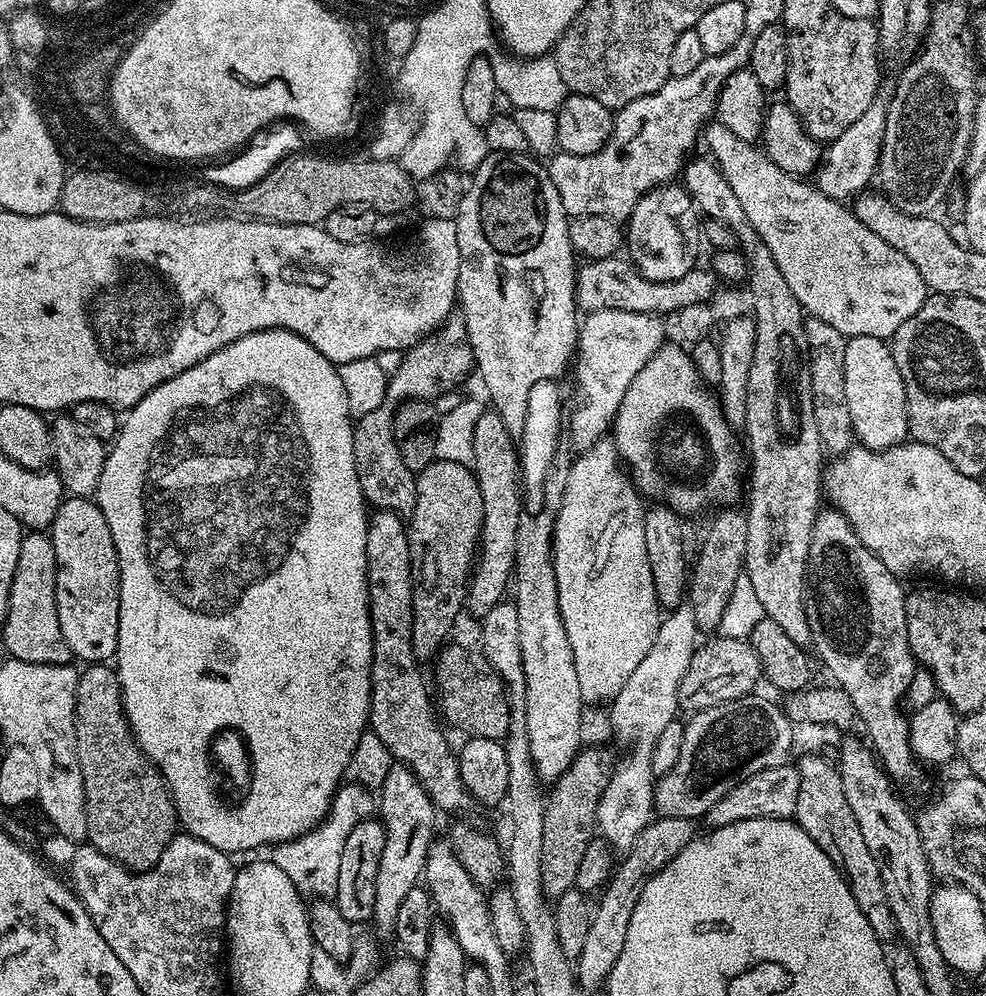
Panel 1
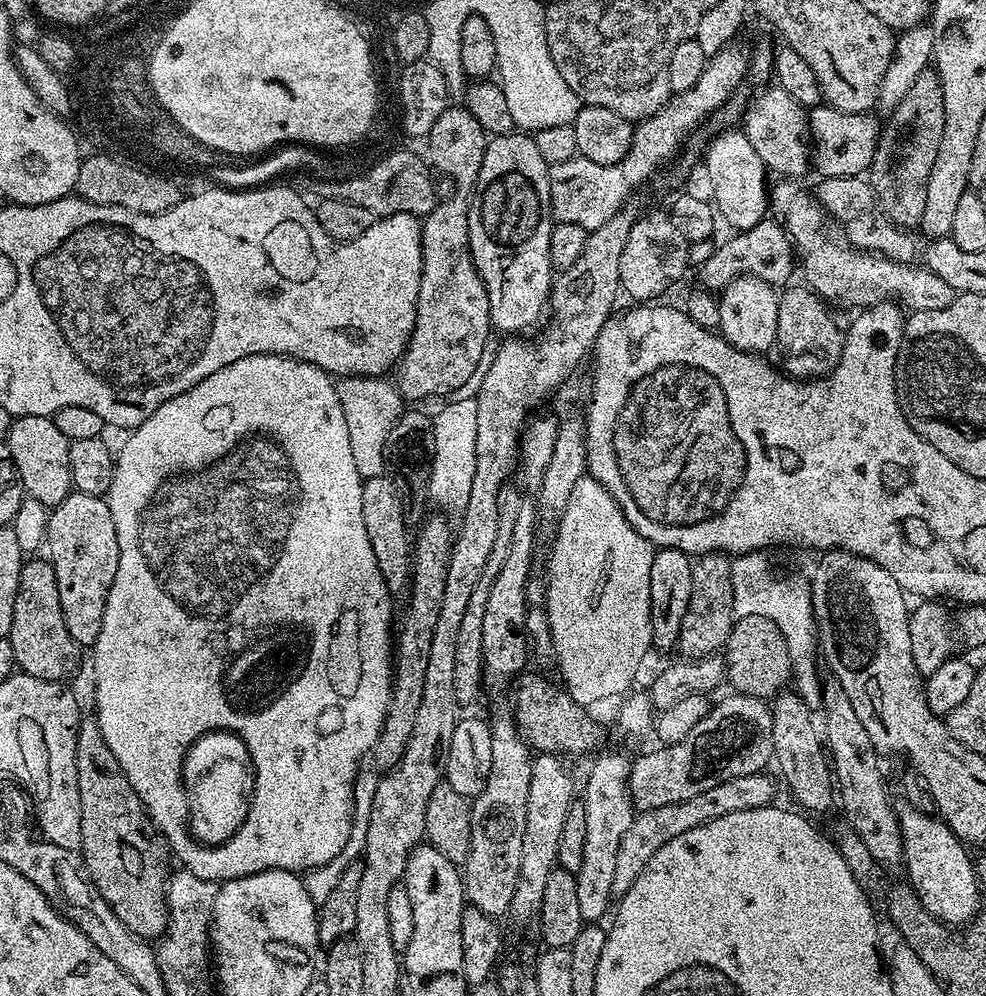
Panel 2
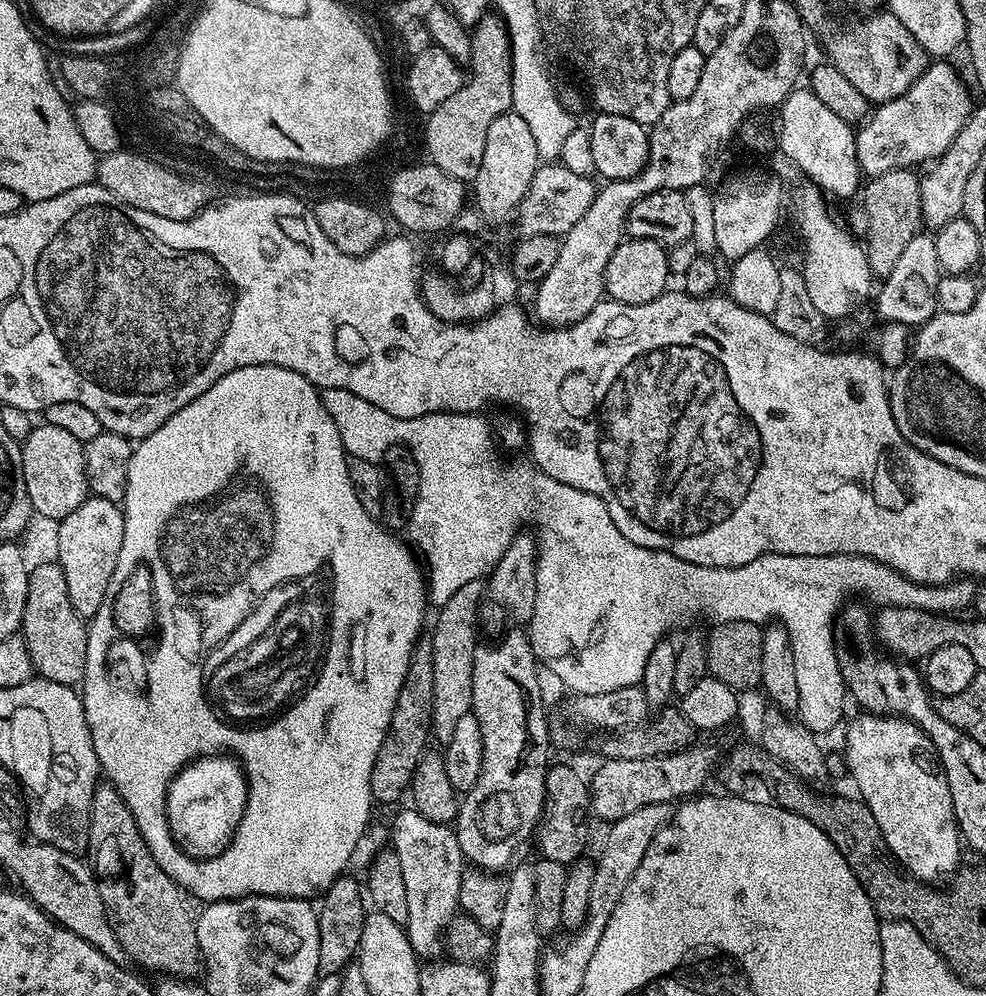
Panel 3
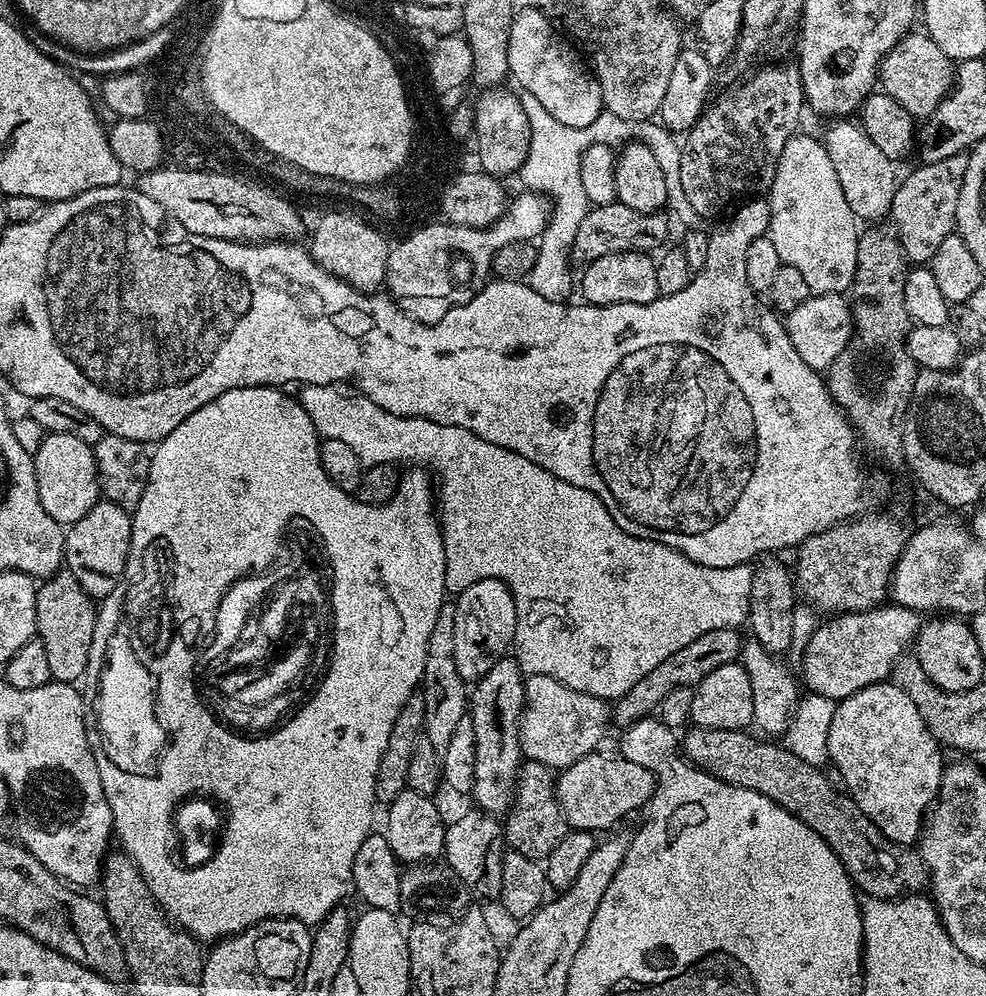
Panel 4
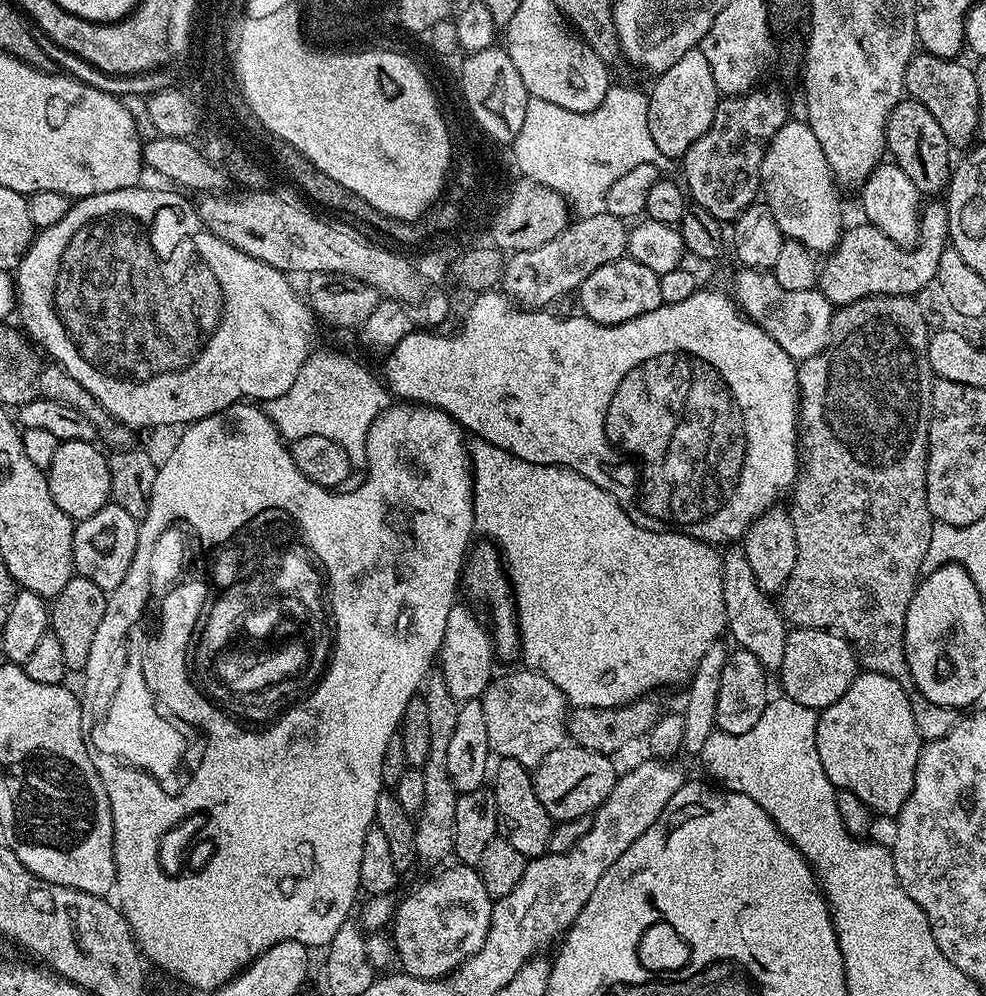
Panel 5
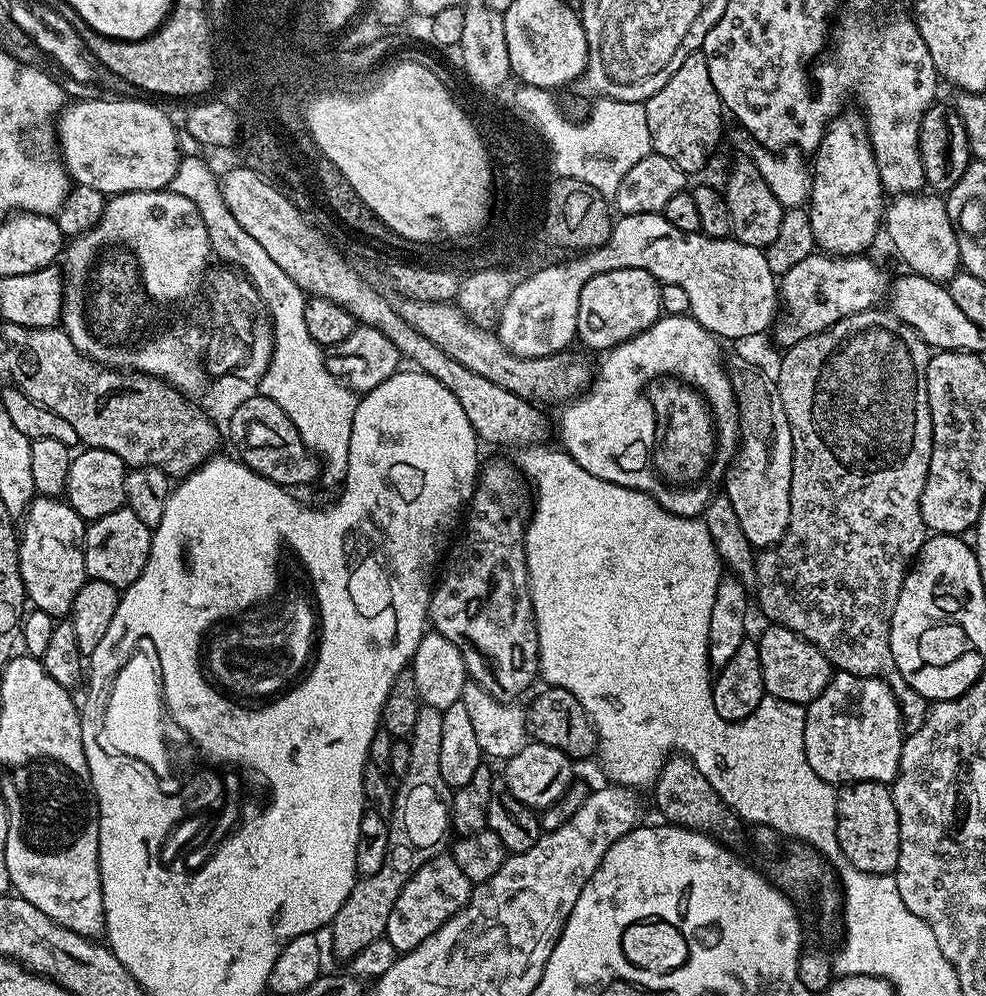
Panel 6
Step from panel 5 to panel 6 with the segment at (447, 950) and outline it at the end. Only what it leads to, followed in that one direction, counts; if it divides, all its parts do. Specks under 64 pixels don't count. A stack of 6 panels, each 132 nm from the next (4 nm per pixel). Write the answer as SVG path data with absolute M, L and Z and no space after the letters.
M451 854L430 858L430 862L423 864L406 882L406 886L402 886L402 894L398 894L394 910L390 910L384 936L396 947L397 953L414 950L426 942L426 938L430 938L430 934L442 927L455 912L462 910L462 906L466 906L473 887Z

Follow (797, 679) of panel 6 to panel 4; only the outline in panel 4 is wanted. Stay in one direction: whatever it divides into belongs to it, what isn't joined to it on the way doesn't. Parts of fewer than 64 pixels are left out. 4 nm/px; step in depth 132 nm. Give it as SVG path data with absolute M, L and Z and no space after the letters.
M892 602L887 606L877 606L865 612L841 612L829 620L832 620L829 624L821 623L817 627L804 648L804 680L808 683L806 688L809 693L816 693L839 702L866 686L885 683L891 677L894 662L898 662L898 658L913 647L920 632L922 616L912 608L903 608L900 604Z

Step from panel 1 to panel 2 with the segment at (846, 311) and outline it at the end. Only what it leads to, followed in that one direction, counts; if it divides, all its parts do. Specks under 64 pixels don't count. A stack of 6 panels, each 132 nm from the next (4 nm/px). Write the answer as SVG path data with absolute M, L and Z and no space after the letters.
M780 178L771 185L770 212L788 232L791 247L798 257L799 271L804 271L803 283L825 301L837 300L840 304L853 304L853 309L863 310L881 304L883 300L893 300L905 309L921 312L942 310L942 306L950 306L957 296L950 282L938 278L938 274L926 267L915 263L899 264L877 253L853 248L816 201L815 195L809 189L807 192L795 179Z

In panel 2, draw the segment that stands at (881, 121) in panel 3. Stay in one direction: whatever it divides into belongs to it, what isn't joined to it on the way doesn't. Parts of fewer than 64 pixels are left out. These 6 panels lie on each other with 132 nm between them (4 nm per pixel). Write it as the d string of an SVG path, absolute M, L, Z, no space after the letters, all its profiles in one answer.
M817 106L808 112L814 168L826 176L859 176L872 166L872 155L880 141L881 121L868 112L840 112L831 106Z

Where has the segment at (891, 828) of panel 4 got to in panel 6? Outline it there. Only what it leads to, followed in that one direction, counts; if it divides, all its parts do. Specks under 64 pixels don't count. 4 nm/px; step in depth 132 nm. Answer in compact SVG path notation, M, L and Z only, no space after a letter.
M837 671L826 690L822 690L822 694L818 694L818 698L814 698L806 708L806 762L810 762L818 778L833 786L858 782L891 785L900 769L905 735L906 726L891 686L873 676L855 676Z

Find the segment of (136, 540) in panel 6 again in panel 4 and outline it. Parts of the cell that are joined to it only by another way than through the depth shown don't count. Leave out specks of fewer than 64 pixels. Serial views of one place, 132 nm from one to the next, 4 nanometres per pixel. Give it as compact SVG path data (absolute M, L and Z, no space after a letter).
M101 502L95 504L86 514L86 518L78 518L66 532L64 537L64 564L67 571L78 578L82 590L93 598L111 597L120 583L120 575L128 561L128 551L132 541L132 518L129 509Z

